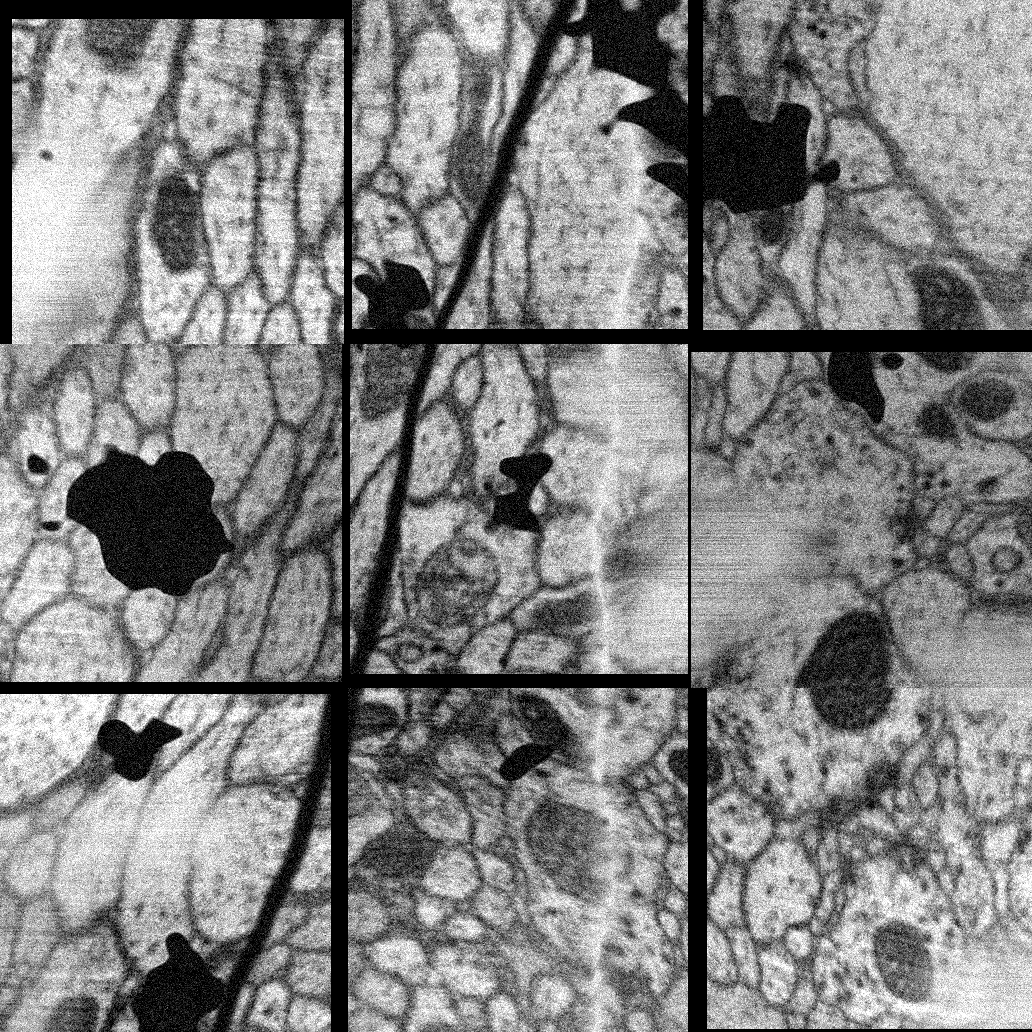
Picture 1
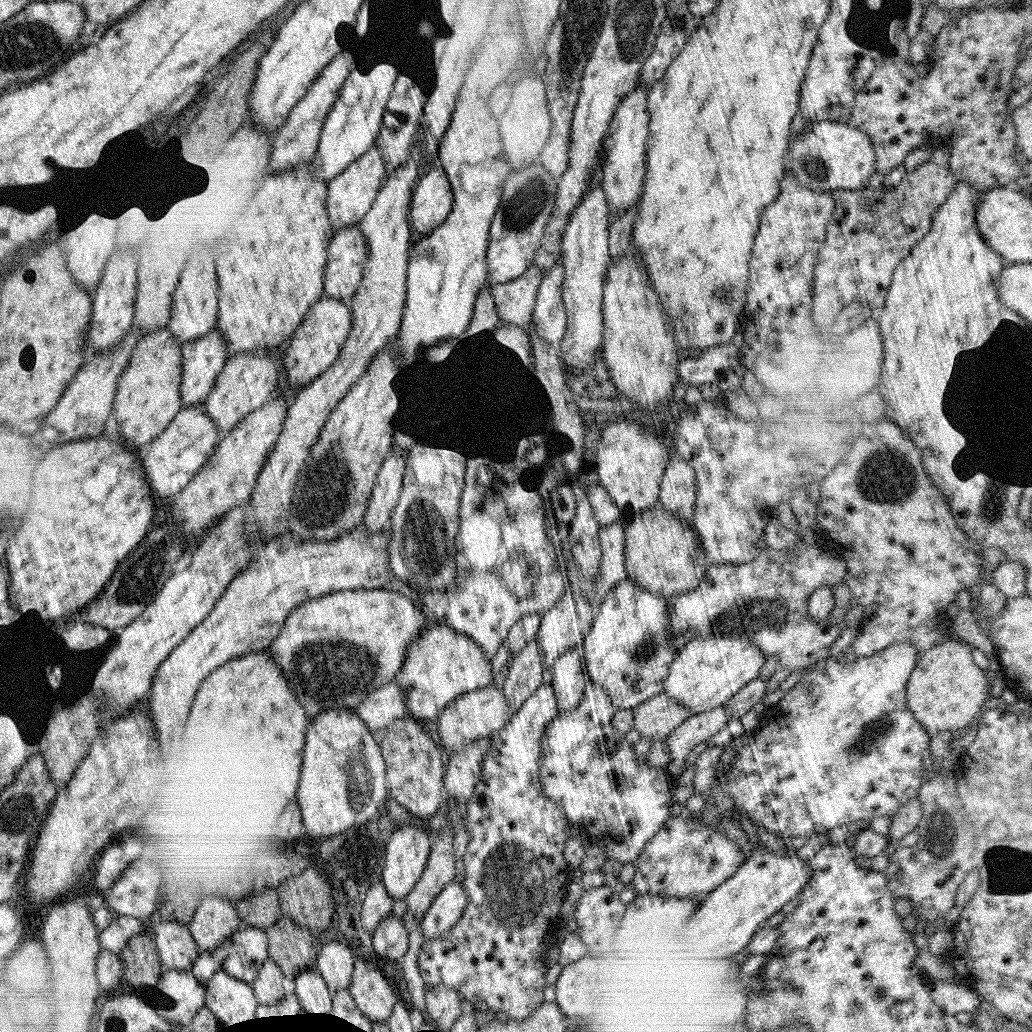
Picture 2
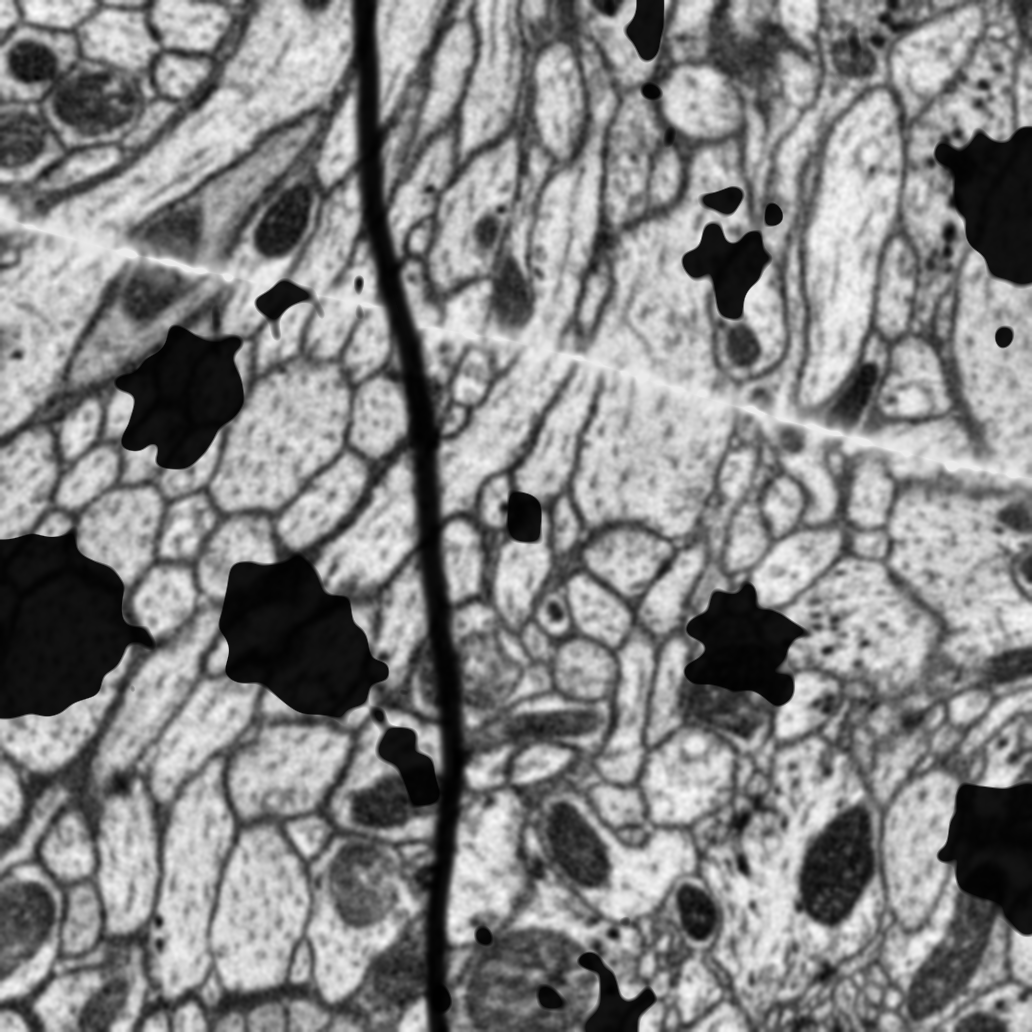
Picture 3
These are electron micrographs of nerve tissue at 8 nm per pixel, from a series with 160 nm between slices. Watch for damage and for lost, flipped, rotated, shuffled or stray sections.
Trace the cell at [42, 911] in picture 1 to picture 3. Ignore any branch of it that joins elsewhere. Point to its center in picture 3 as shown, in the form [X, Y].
[83, 925]

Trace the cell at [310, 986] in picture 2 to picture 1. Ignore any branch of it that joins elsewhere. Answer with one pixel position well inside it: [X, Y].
[377, 988]

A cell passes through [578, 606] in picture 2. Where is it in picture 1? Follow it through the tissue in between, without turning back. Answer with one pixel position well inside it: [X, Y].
[481, 661]

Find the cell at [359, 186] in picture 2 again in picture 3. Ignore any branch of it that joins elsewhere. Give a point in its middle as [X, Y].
[370, 347]

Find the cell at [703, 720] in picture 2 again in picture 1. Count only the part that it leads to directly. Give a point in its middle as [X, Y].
[550, 711]

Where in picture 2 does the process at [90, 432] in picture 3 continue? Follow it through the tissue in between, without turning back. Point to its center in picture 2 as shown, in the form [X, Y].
[90, 241]

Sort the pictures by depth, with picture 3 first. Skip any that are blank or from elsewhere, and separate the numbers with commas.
3, 1, 2

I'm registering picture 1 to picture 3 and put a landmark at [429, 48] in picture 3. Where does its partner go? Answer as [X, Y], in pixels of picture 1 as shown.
[332, 39]

